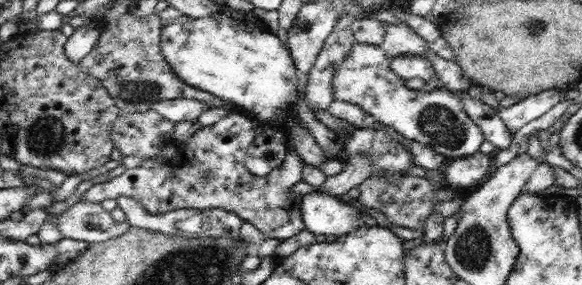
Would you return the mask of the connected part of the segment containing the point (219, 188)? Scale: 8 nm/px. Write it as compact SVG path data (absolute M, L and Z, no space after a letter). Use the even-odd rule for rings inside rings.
M240 112L228 113L215 124L197 130L187 140L186 145L183 145L182 157L179 159L172 157L165 160L161 167L153 167L153 169L147 169L141 165L123 169L119 176L114 176L111 180L102 181L97 185L94 184L82 194L81 200L101 203L104 199L117 199L120 195L125 195L141 202L145 209L153 214L167 213L176 209L221 207L237 213L243 221L255 225L257 229L262 233L267 233L271 238L289 239L306 229L304 215L301 214L301 194L291 193L291 187L302 181L301 168L304 161L296 151L289 149L285 161L279 167L275 167L271 173L267 173L265 177L249 172L244 166L244 158L248 146L256 136L257 123L257 119L249 119Z

